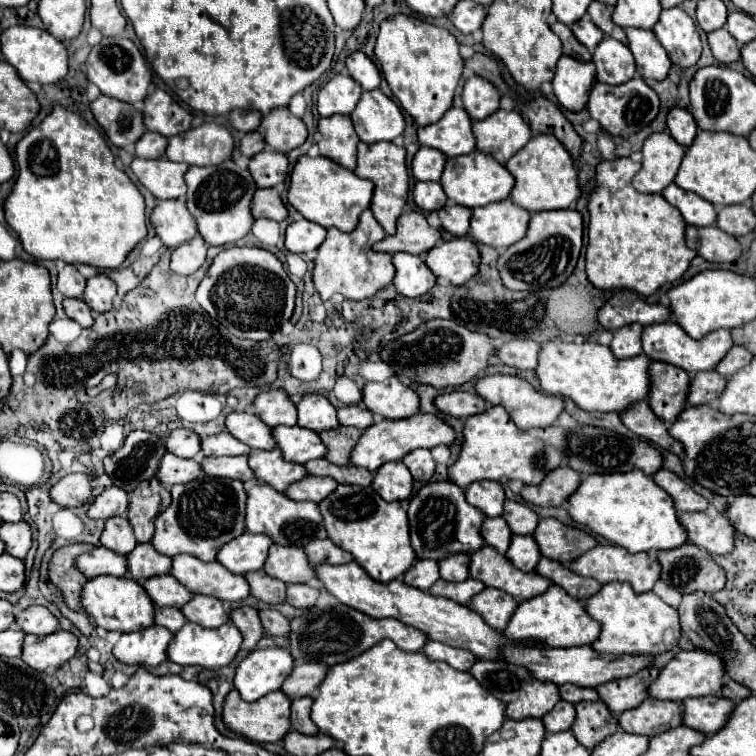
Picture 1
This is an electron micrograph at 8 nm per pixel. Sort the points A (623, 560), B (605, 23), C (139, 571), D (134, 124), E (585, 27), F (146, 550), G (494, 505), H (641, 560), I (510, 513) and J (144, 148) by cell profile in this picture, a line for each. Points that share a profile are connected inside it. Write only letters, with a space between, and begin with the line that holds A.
A H
B
C F
D
E
G
I
J

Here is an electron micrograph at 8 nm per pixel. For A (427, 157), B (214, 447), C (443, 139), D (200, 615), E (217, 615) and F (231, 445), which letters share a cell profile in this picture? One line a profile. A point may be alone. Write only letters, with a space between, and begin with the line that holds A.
A
B F
C
D E

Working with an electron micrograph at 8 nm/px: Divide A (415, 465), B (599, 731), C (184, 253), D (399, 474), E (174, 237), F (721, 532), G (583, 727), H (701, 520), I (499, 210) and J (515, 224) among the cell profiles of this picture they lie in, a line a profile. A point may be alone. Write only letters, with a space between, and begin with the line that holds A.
A
B G
C
D
E
F H
I J

